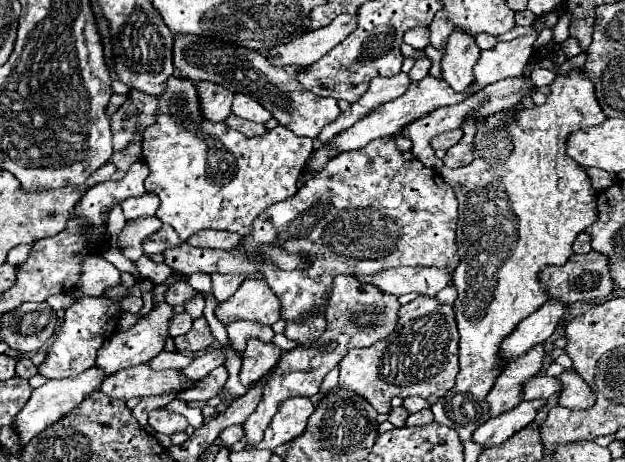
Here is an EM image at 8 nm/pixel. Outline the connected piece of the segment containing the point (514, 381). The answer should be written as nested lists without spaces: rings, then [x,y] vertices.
[[[543,343],[531,347],[523,357],[513,359],[505,371],[497,377],[493,389],[487,395],[487,403],[491,409],[491,417],[497,417],[509,409],[513,409],[523,397],[523,383],[527,383],[527,379],[535,377],[541,371],[543,365]]]

